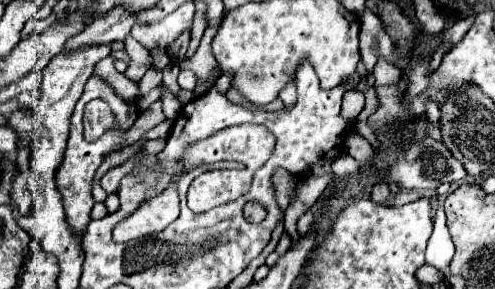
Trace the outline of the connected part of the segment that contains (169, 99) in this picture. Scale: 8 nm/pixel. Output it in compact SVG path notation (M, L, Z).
M164 91L161 102L166 118L175 120L182 109L180 102L170 91Z

